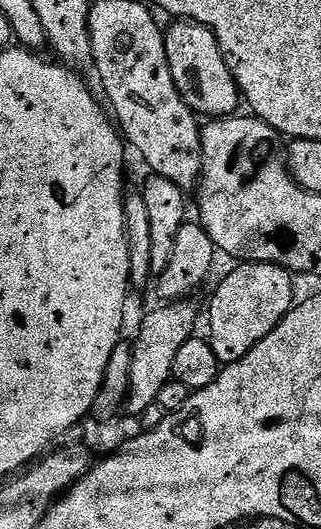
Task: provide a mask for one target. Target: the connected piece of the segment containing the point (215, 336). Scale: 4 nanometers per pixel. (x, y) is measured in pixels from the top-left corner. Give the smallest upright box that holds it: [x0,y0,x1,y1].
[208,263,296,366]

